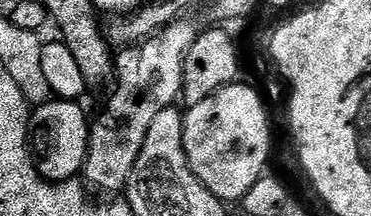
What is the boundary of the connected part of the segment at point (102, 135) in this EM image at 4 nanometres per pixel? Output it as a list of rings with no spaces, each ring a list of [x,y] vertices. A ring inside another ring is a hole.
[[[186,20],[173,21],[162,32],[147,37],[145,41],[140,41],[136,45],[123,48],[119,52],[122,53],[119,57],[117,54],[116,77],[118,73],[118,82],[115,83],[114,90],[111,91],[110,98],[107,99],[106,106],[102,109],[102,114],[96,119],[93,118],[90,127],[84,177],[91,186],[94,184],[96,188],[103,189],[106,193],[114,193],[110,195],[121,194],[132,175],[132,167],[136,167],[140,147],[144,147],[144,138],[148,135],[148,127],[152,127],[152,122],[156,119],[156,115],[160,115],[160,111],[171,108],[181,98],[184,59],[188,55],[188,47],[192,47],[192,43],[200,32],[199,26],[196,27],[192,22]]]

